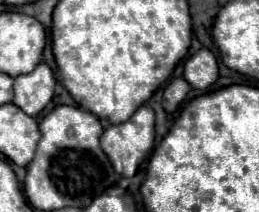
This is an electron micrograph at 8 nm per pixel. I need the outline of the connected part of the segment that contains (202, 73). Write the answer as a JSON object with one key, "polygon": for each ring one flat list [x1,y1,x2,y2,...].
{"polygon":[[208,48,198,50,194,56,190,56,186,60,184,78,188,80,188,84,192,88,198,88,198,90,210,88,218,80,218,60,216,60,216,56]]}

